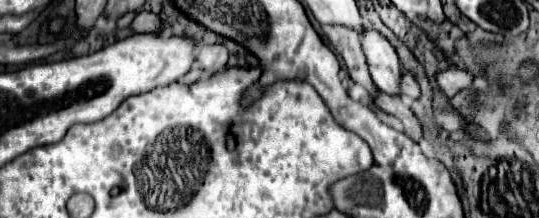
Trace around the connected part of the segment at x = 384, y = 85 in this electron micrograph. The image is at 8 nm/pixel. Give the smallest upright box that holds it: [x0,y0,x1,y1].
[361,26,401,96]

